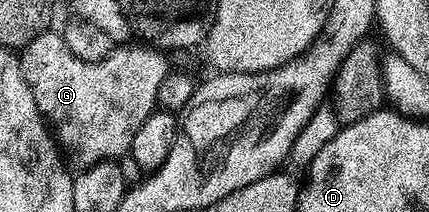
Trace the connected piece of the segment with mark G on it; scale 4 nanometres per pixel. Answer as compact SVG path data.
M48 30L39 33L39 35L23 48L19 59L21 69L23 70L23 78L31 86L31 94L35 98L35 102L39 106L42 116L51 125L52 131L55 133L55 139L63 149L64 155L70 161L73 160L77 166L88 166L98 164L100 160L117 160L124 157L128 153L131 142L135 138L135 130L139 130L139 126L143 126L143 118L147 118L158 107L157 95L159 94L159 82L163 82L163 78L171 71L171 64L165 61L166 53L152 46L137 46L141 48L125 48L129 46L117 46L110 52L107 58L103 58L99 62L83 62L79 58L75 58L75 54L71 54L71 50L65 48L65 39L60 31Z

